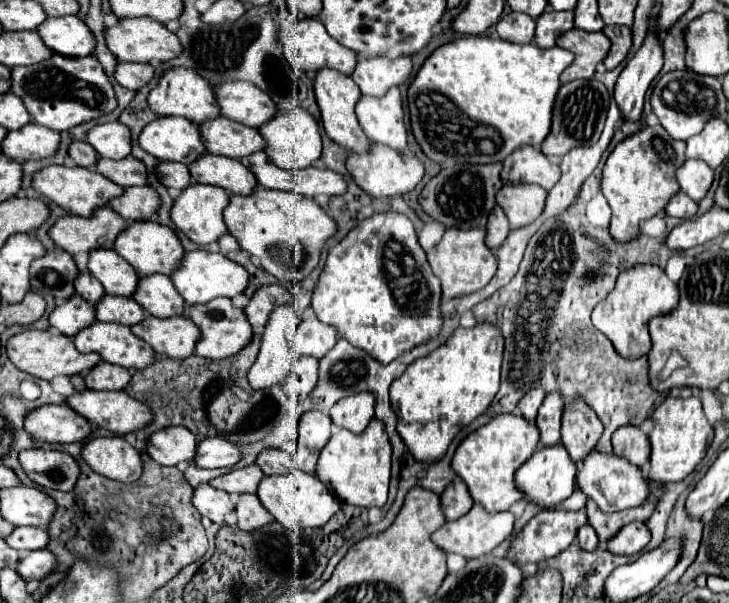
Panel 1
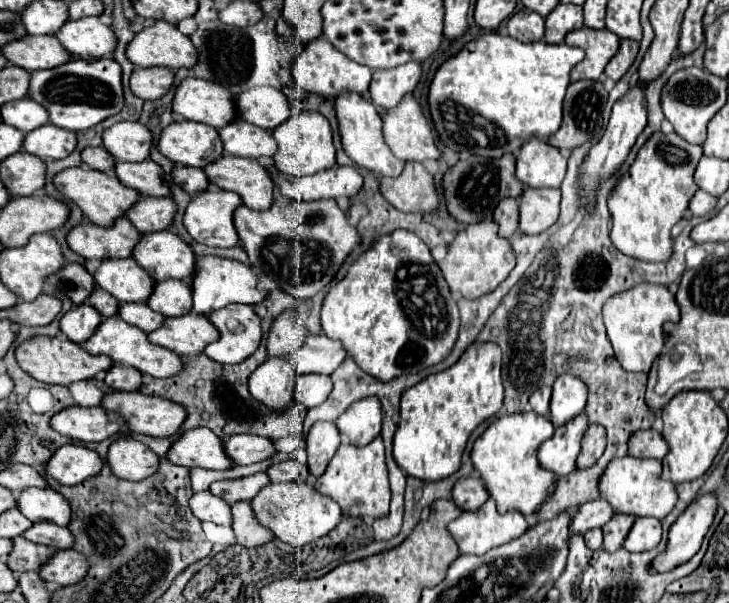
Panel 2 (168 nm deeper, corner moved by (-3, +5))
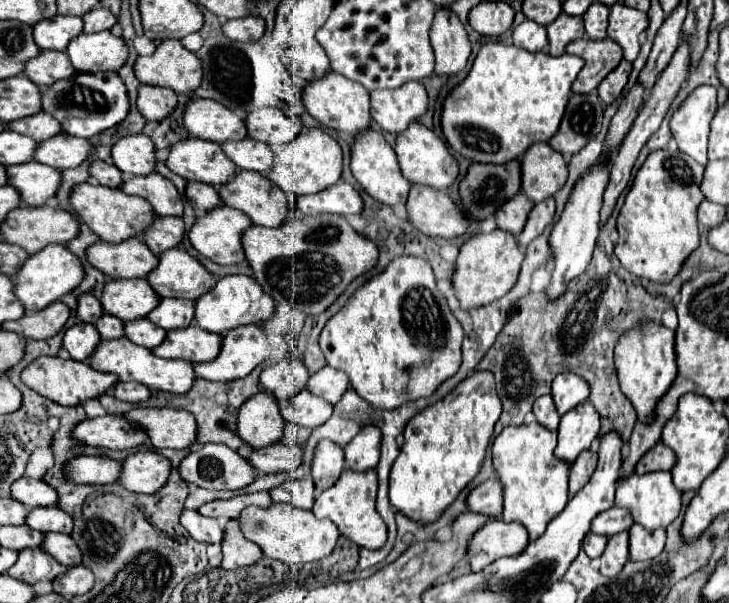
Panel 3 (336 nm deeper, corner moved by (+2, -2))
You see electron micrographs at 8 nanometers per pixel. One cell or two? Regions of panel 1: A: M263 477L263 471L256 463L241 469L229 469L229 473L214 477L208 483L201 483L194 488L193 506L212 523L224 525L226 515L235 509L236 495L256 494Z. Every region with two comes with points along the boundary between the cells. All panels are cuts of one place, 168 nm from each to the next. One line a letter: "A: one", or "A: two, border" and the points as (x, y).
A: two, border (208, 484), (226, 491), (233, 498)

